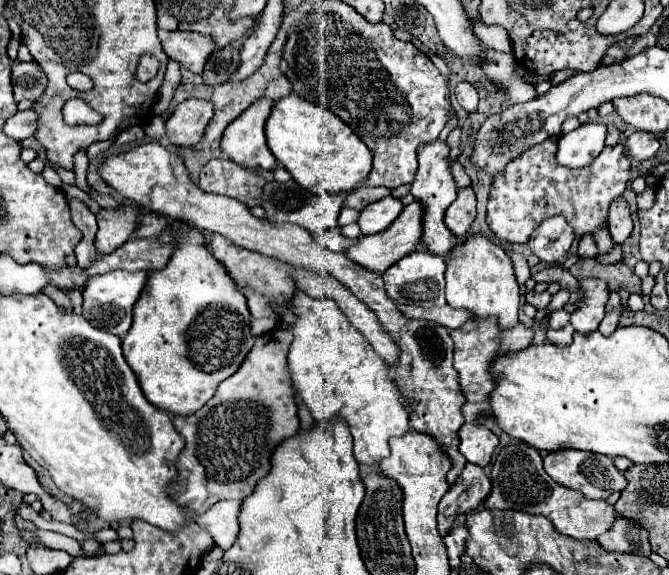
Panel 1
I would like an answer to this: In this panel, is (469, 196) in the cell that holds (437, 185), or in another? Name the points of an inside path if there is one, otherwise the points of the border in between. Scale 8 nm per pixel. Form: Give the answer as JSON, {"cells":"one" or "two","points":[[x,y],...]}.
{"cells":"two","points":[[458,189],[457,198],[446,210],[444,222],[447,229],[460,240]]}

